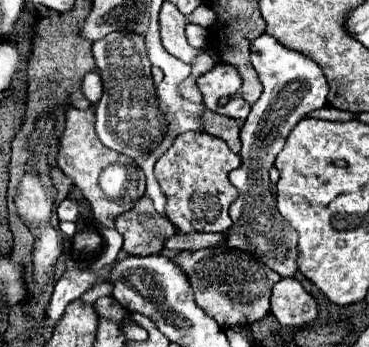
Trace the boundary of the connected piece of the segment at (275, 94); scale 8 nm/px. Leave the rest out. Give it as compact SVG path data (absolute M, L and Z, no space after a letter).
M268 33L250 41L250 59L264 93L252 105L252 111L240 129L242 165L228 175L230 183L238 189L238 199L230 205L234 223L226 231L224 245L242 249L282 277L294 277L298 271L298 231L278 213L268 171L274 167L274 159L284 149L296 123L308 117L308 113L324 107L328 83L322 73L314 73L314 63L308 57L290 57L290 51Z

